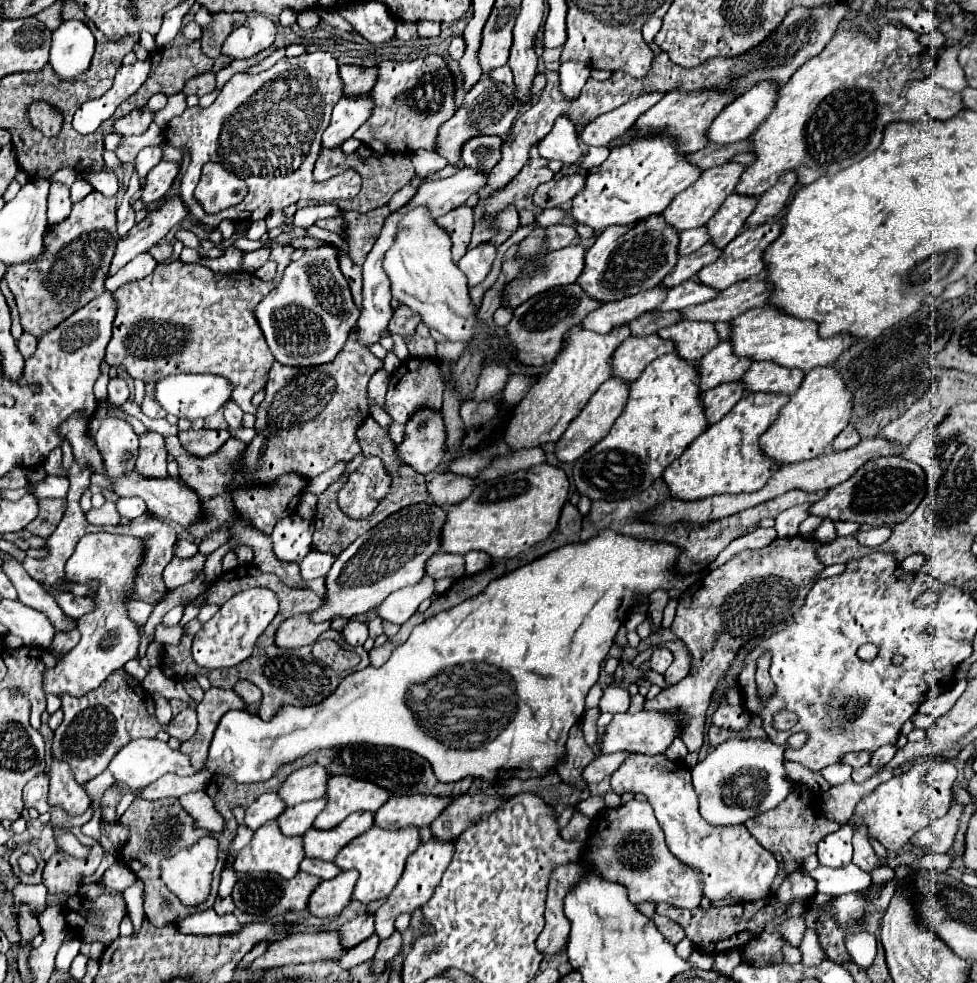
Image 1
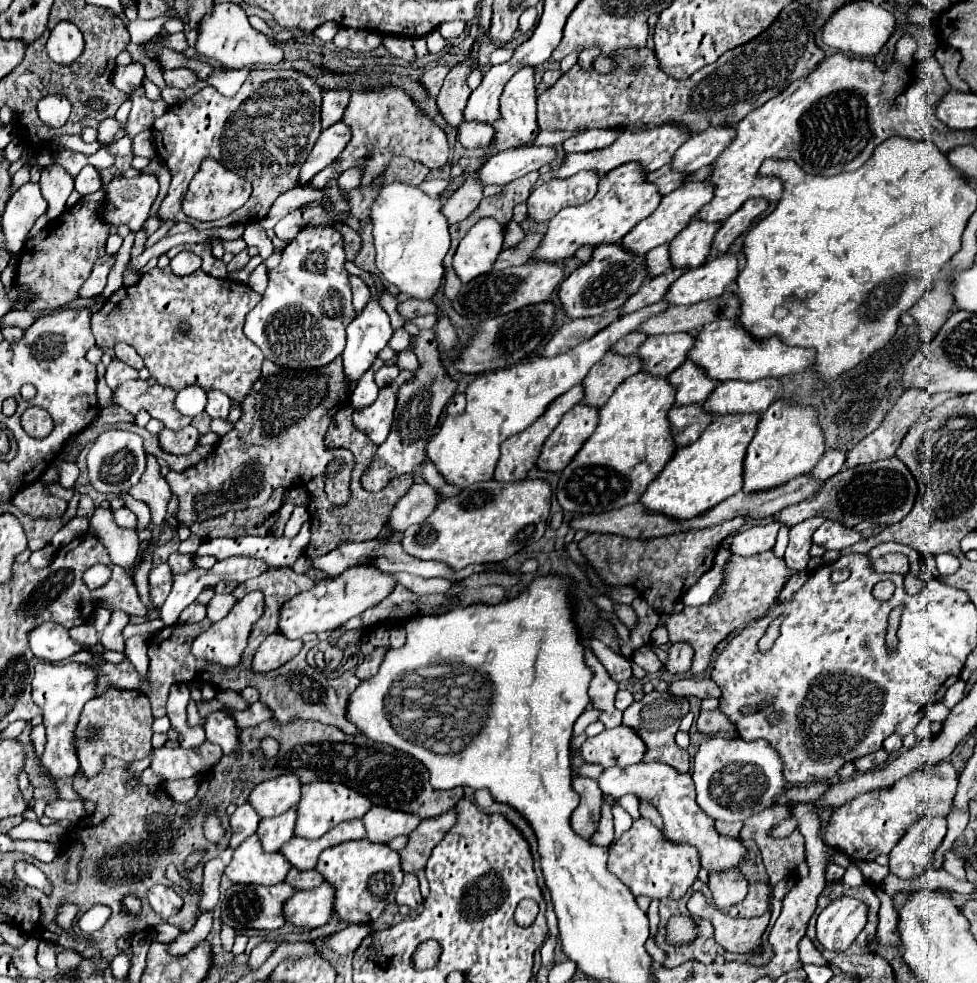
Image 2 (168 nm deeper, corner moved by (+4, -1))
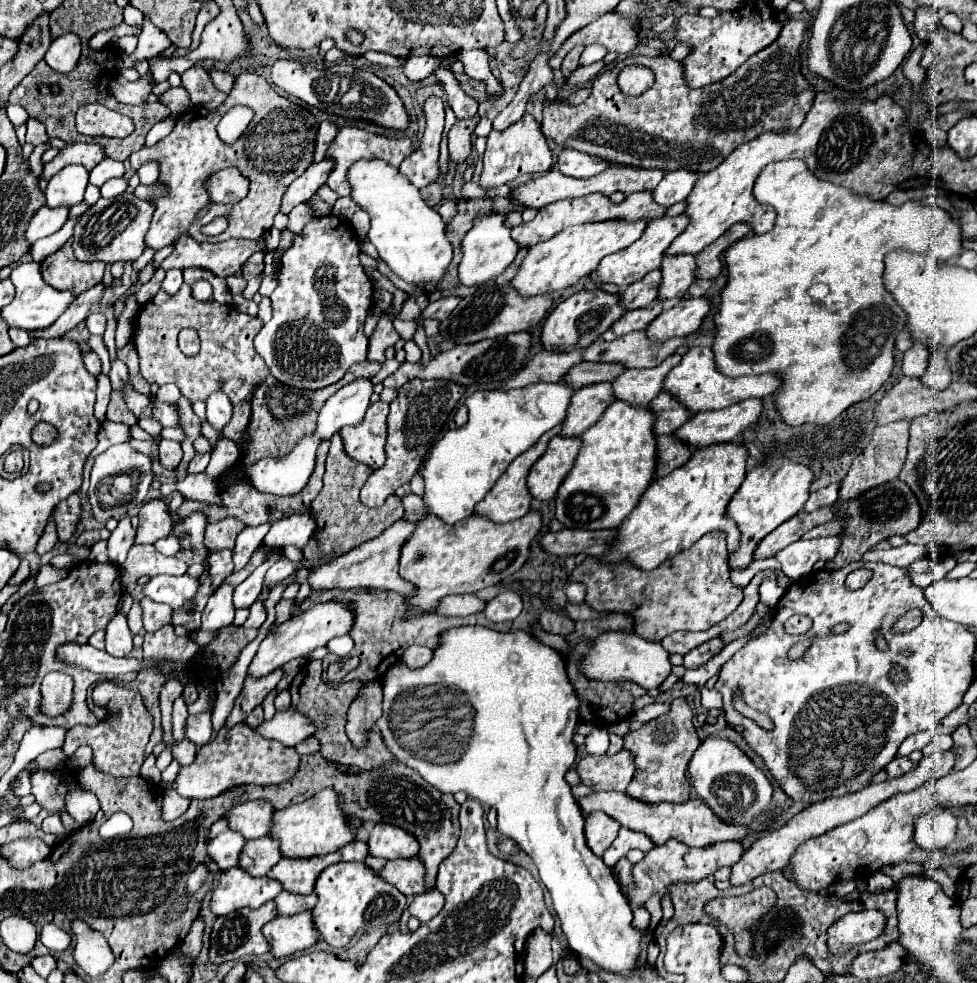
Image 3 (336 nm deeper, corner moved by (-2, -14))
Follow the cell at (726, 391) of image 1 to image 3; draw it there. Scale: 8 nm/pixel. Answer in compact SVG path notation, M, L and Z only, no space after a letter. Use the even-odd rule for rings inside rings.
M672 434L656 436L656 472L654 478L668 476L672 470L686 464L690 458L690 448L676 440Z

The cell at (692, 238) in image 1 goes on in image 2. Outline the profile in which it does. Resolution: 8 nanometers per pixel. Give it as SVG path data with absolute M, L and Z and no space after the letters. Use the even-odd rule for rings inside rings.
M660 245L660 247L652 249L646 255L646 265L648 265L648 275L650 277L668 271L672 267L672 263L670 263L670 245Z

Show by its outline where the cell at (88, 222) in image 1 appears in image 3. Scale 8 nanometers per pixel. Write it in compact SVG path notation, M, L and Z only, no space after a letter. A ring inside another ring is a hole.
M68 240L58 252L50 254L42 264L42 276L44 280L58 290L70 290L70 292L86 292L88 288L102 282L106 264L100 262L78 262L72 254L72 240Z

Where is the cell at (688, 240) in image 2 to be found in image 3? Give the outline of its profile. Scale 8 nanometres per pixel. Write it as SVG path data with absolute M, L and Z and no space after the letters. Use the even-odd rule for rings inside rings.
M666 256L660 266L662 282L658 286L658 300L682 298L688 286L694 282L694 270L694 256Z

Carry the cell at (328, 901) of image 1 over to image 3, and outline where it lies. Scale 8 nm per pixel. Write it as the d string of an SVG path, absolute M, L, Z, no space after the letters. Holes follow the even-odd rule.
M310 910L292 916L276 916L262 928L262 934L270 944L270 952L274 958L306 950L318 940Z

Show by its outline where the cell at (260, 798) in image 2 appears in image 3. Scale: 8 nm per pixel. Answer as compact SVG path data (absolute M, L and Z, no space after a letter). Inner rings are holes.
M254 800L254 802L244 802L230 808L224 814L224 818L230 830L236 830L246 840L252 840L252 838L262 838L268 834L272 826L272 814L274 814L274 808L270 802Z

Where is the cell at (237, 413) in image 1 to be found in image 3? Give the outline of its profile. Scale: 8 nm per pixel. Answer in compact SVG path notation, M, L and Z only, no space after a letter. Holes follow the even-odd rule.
M214 392L212 396L208 396L208 400L206 400L206 420L216 430L222 430L228 424L230 418L232 418L232 402L228 400L228 396L224 396L224 392Z

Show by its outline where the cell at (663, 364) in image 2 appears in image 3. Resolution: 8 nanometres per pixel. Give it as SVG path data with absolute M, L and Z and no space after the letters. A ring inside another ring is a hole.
M680 354L668 356L662 364L648 370L626 370L612 380L612 392L616 400L632 406L646 406L654 396L660 394L666 374L682 360Z

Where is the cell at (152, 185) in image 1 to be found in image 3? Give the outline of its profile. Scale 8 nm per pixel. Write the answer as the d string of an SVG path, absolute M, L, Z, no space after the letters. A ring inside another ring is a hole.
M116 196L114 200L100 198L94 206L90 206L74 226L72 234L72 250L76 260L80 262L132 262L144 252L144 236L148 232L148 224L152 220L152 204L148 200Z

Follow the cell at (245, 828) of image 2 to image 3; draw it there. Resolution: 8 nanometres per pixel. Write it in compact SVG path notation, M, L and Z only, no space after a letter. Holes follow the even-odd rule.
M226 830L208 842L206 854L210 860L214 860L218 864L220 870L228 870L238 864L238 856L240 856L240 850L244 844L246 844L246 840L238 832Z

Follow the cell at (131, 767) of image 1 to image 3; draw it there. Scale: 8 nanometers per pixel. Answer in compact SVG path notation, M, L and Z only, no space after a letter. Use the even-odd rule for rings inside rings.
M236 724L230 730L222 726L218 738L212 744L202 746L190 766L180 768L180 774L176 778L176 790L180 796L206 800L242 784L274 786L292 780L298 764L300 754L294 748L282 746L274 740L266 740L246 724Z

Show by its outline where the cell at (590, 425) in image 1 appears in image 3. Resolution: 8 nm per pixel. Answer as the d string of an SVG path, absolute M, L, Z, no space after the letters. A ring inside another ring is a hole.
M554 436L548 442L546 452L536 460L532 472L528 474L528 490L536 500L552 500L558 486L570 472L580 450L580 438Z

